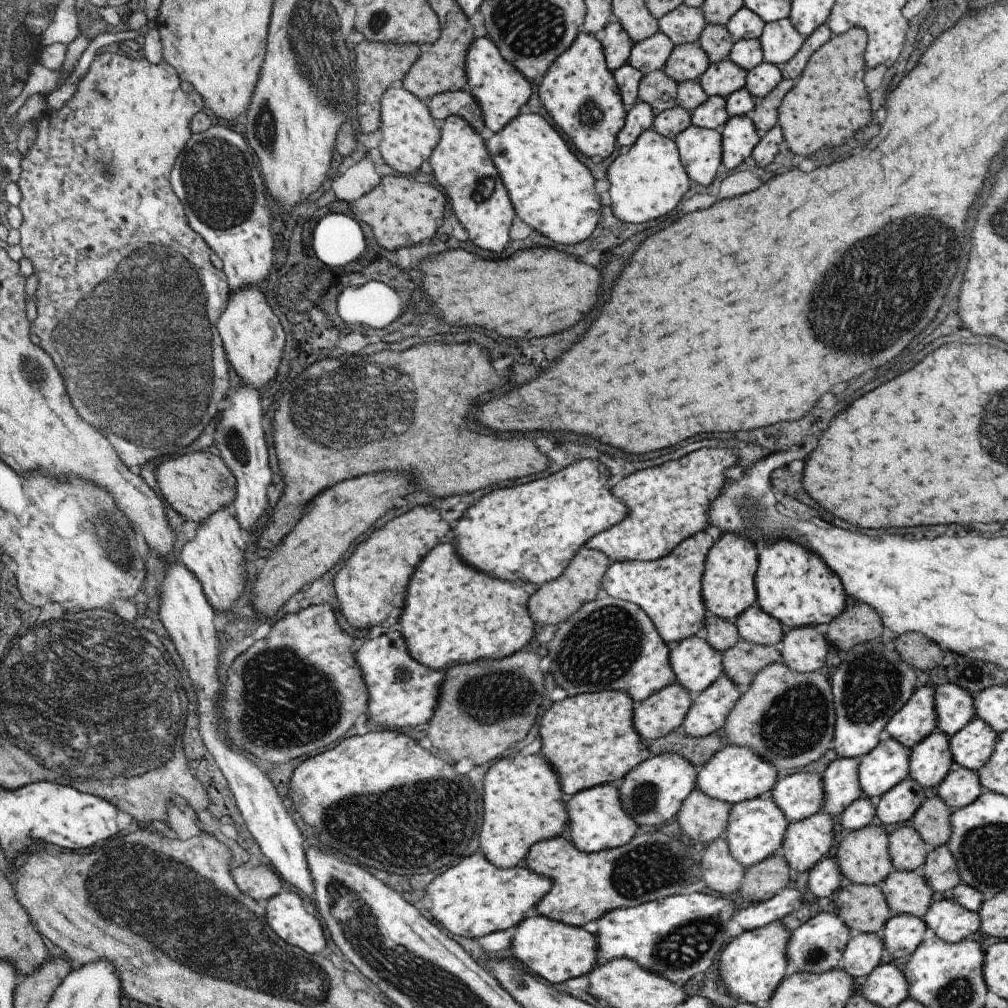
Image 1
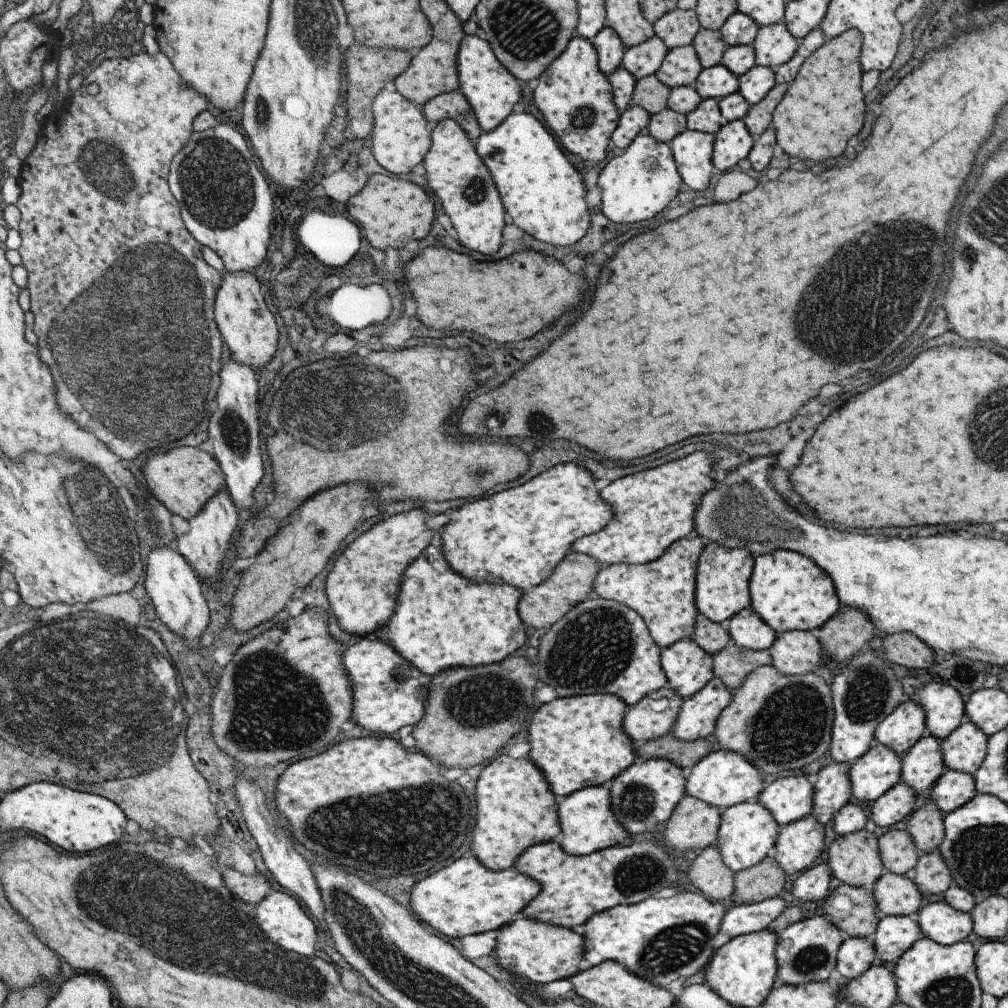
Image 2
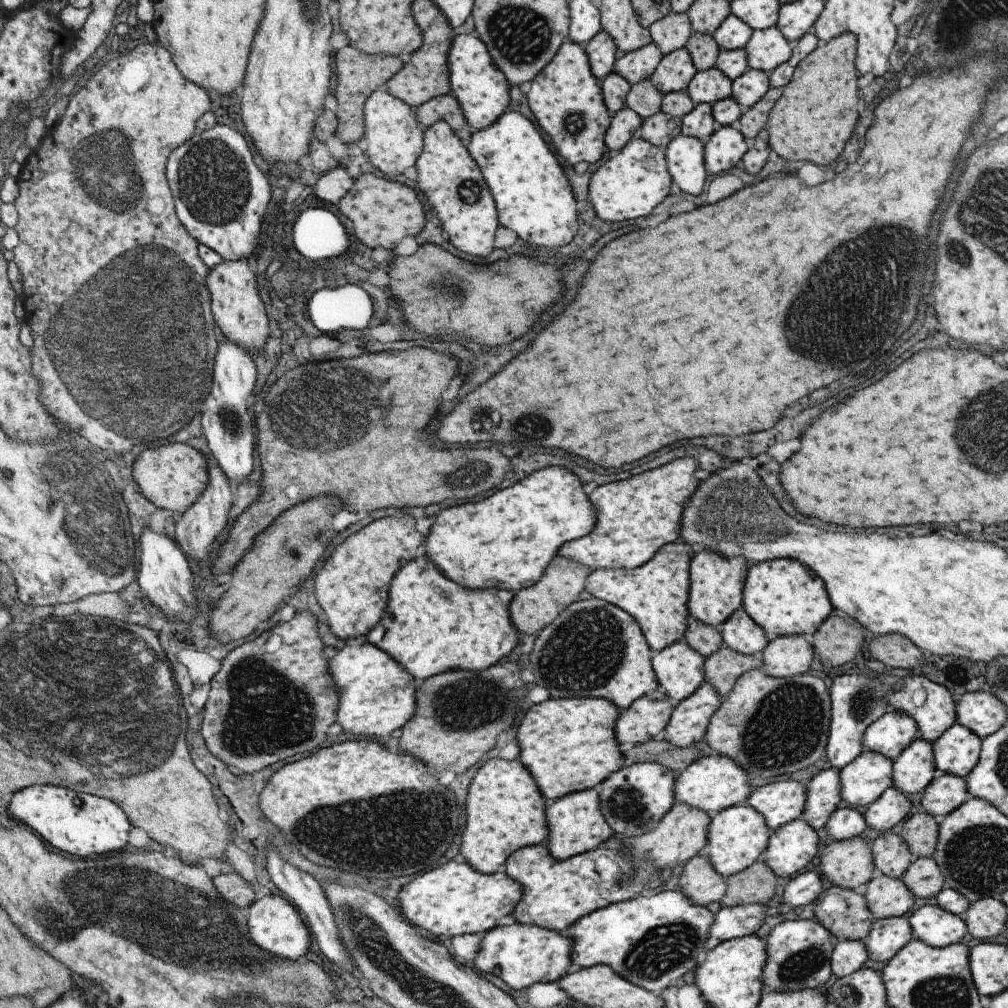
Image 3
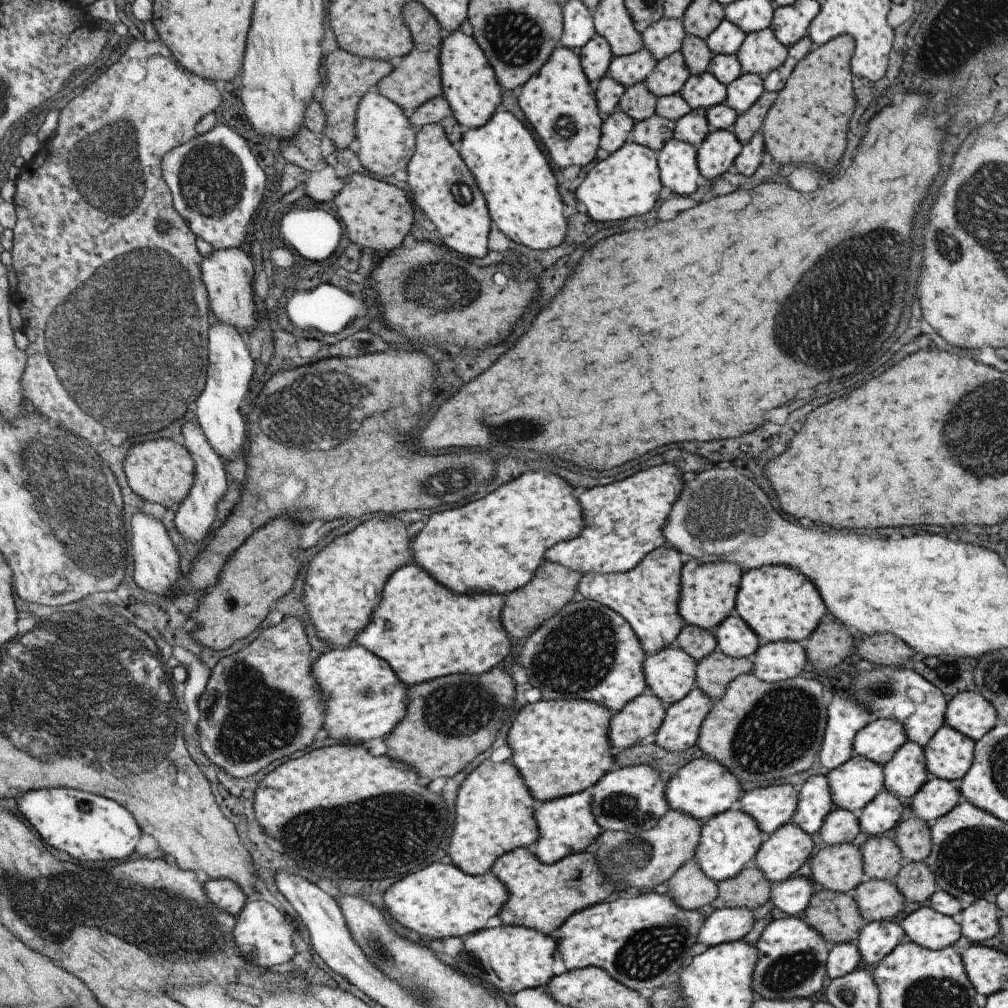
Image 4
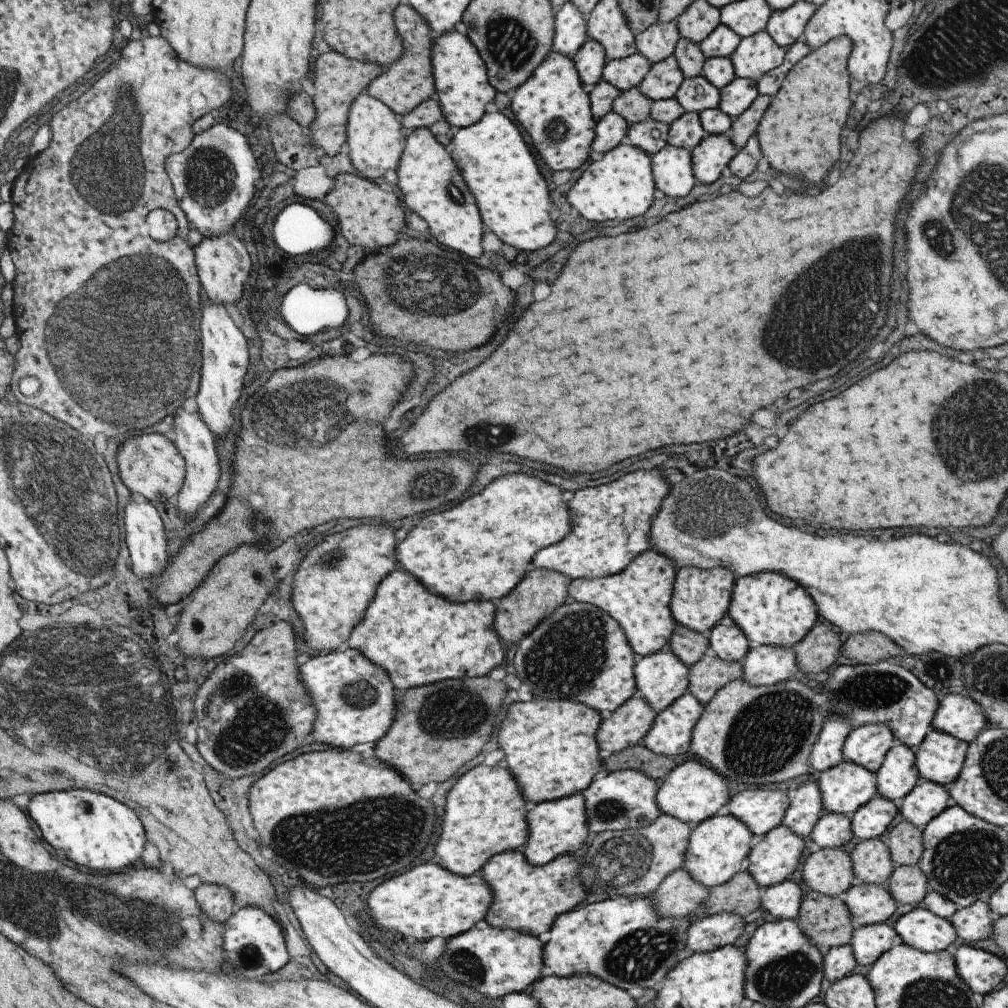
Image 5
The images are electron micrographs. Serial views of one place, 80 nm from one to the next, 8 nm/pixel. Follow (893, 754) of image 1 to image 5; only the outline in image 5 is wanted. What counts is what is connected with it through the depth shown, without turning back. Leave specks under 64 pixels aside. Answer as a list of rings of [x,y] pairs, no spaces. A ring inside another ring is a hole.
[[[842,761],[822,771],[815,782],[819,788],[821,808],[831,814],[849,816],[877,793],[875,774],[853,762]]]

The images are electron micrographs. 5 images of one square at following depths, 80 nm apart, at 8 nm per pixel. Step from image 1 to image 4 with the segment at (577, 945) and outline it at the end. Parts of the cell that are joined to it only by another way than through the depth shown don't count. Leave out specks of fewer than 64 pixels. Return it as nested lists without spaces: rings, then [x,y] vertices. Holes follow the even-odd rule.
[[[501,925],[483,928],[463,940],[463,950],[453,968],[467,975],[474,983],[489,986],[497,992],[514,995],[529,987],[545,987],[554,975],[551,965],[557,943],[552,935],[527,927]]]

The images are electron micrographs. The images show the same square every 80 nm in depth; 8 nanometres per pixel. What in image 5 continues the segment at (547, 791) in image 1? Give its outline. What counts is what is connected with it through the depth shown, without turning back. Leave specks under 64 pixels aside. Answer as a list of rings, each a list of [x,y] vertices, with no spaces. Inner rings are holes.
[[[503,764],[471,768],[457,779],[445,798],[442,832],[433,852],[439,856],[438,865],[456,875],[475,875],[493,855],[521,850],[528,837],[528,806],[515,779]]]

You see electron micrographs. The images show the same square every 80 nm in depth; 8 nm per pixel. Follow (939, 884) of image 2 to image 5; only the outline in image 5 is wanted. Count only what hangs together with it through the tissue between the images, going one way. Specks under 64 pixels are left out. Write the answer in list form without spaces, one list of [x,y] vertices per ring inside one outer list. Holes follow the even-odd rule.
[[[916,864],[895,866],[893,872],[889,874],[889,879],[881,884],[881,888],[887,890],[895,904],[909,904],[914,907],[919,905],[929,892],[925,874]]]

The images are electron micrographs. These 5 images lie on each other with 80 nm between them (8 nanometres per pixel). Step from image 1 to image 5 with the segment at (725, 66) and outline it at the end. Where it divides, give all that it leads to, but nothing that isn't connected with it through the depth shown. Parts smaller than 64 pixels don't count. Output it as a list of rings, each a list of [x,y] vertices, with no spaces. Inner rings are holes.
[[[701,75],[684,78],[674,98],[685,113],[699,114],[702,111],[716,108],[719,103],[718,89],[713,84],[709,84]]]

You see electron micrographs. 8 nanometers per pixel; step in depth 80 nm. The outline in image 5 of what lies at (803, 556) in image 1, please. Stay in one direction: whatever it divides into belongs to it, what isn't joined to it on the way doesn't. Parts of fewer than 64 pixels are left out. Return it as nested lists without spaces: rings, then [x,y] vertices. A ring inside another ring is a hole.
[[[773,571],[745,575],[735,580],[726,614],[747,637],[749,648],[761,645],[791,647],[819,620],[817,608],[806,590],[788,576]]]

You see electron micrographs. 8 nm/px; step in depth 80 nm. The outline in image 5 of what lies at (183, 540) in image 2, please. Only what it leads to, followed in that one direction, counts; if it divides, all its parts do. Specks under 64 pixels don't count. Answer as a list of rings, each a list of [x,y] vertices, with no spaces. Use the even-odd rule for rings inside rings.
[[[193,406],[191,410],[193,412],[183,412],[183,410],[179,412],[177,424],[175,424],[175,430],[173,430],[175,433],[174,442],[180,448],[188,464],[184,487],[176,499],[178,513],[185,521],[189,522],[193,522],[193,519],[197,516],[197,508],[201,506],[201,502],[205,502],[211,496],[211,492],[217,486],[215,482],[219,478],[219,460],[217,460],[217,454],[215,454],[211,432],[201,420],[197,409]]]

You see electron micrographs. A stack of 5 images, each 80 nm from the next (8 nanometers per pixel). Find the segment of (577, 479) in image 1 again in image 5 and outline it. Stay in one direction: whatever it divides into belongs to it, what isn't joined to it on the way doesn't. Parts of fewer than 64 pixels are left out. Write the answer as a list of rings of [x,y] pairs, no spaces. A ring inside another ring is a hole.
[[[509,474],[487,484],[477,496],[471,496],[451,510],[427,514],[407,537],[397,542],[394,552],[397,568],[415,576],[431,592],[451,600],[495,600],[505,596],[527,573],[531,558],[543,547],[560,541],[572,529],[566,502],[561,502],[561,490],[535,476]]]

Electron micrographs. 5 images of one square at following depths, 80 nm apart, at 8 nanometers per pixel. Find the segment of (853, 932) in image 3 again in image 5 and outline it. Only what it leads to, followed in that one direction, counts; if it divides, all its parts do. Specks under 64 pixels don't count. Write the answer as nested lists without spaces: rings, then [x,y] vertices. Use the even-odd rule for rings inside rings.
[[[811,890],[802,896],[795,922],[803,932],[803,936],[819,950],[821,955],[825,954],[828,949],[848,944],[851,932],[855,928],[841,897],[831,898]]]

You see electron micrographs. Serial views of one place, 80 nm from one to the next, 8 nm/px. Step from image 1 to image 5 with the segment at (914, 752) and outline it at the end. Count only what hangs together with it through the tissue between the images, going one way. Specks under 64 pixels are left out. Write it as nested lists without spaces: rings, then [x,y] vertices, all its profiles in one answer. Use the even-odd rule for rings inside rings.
[[[894,742],[889,751],[885,752],[879,768],[874,771],[876,794],[885,800],[903,799],[920,781],[913,764],[914,750]]]

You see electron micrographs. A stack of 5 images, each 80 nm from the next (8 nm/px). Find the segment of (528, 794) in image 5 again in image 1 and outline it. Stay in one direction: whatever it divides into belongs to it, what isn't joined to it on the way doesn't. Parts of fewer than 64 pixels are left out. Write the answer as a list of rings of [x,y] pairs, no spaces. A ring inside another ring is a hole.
[[[618,690],[579,693],[557,701],[541,717],[541,751],[557,773],[564,796],[600,784],[617,784],[633,767],[651,756],[632,723],[635,702]]]

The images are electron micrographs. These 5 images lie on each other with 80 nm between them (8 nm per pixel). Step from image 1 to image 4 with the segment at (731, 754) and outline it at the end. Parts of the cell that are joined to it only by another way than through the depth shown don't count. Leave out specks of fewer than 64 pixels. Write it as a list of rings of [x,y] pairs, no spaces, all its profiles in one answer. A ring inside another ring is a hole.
[[[709,758],[692,759],[667,780],[664,795],[669,809],[684,812],[699,822],[735,806],[743,791],[740,780],[720,762]]]

